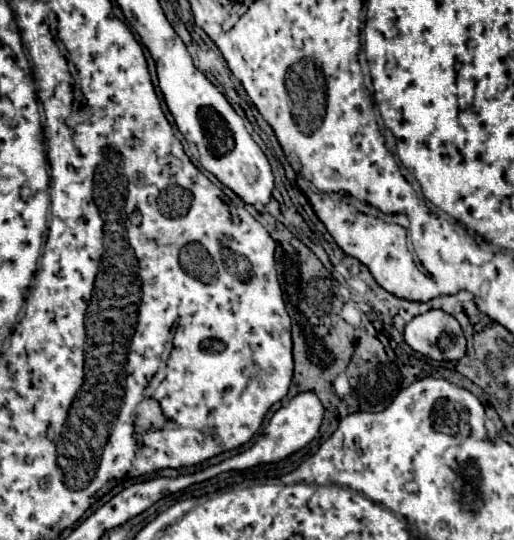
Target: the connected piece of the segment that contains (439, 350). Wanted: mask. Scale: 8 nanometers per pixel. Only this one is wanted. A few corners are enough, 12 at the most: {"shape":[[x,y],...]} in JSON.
{"shape":[[440,309],[414,317],[404,339],[416,353],[458,361],[460,323]]}

